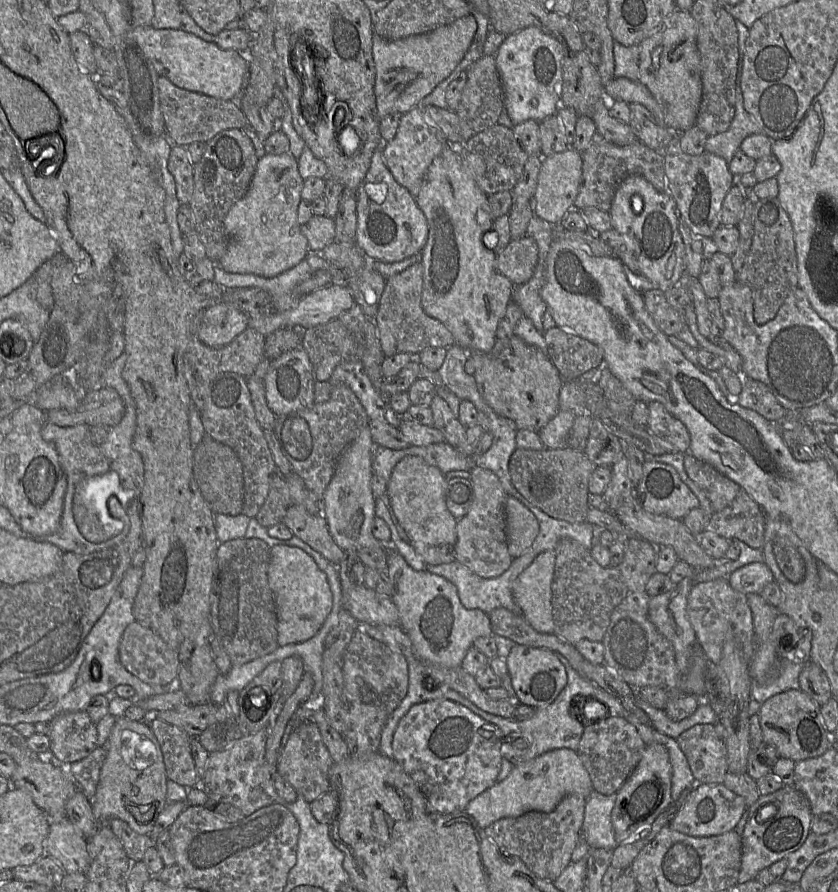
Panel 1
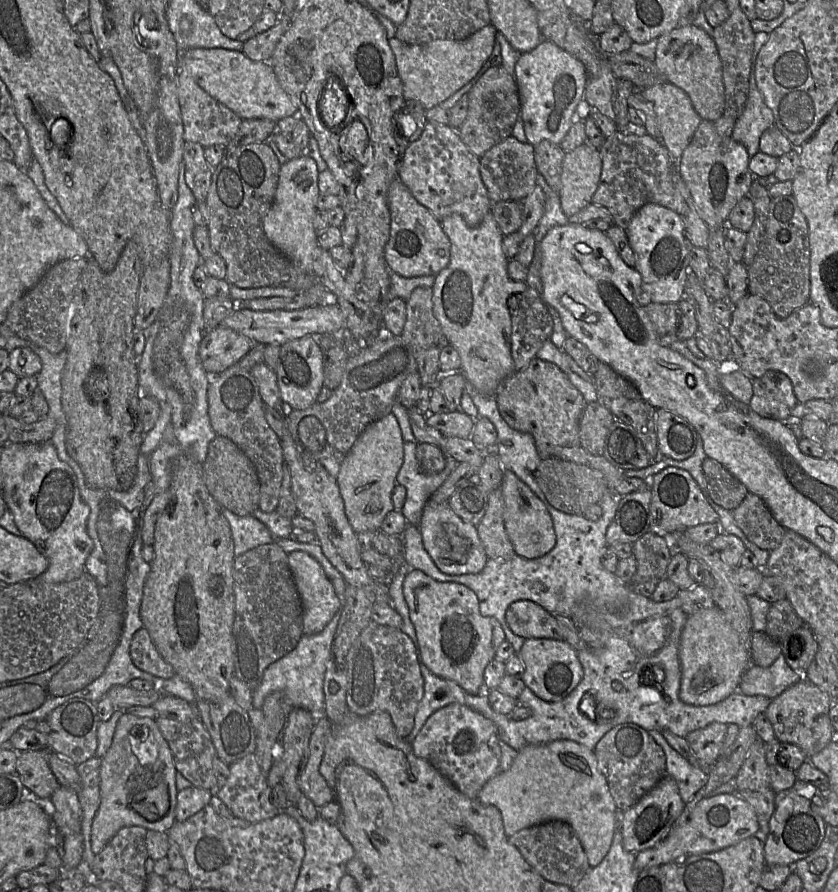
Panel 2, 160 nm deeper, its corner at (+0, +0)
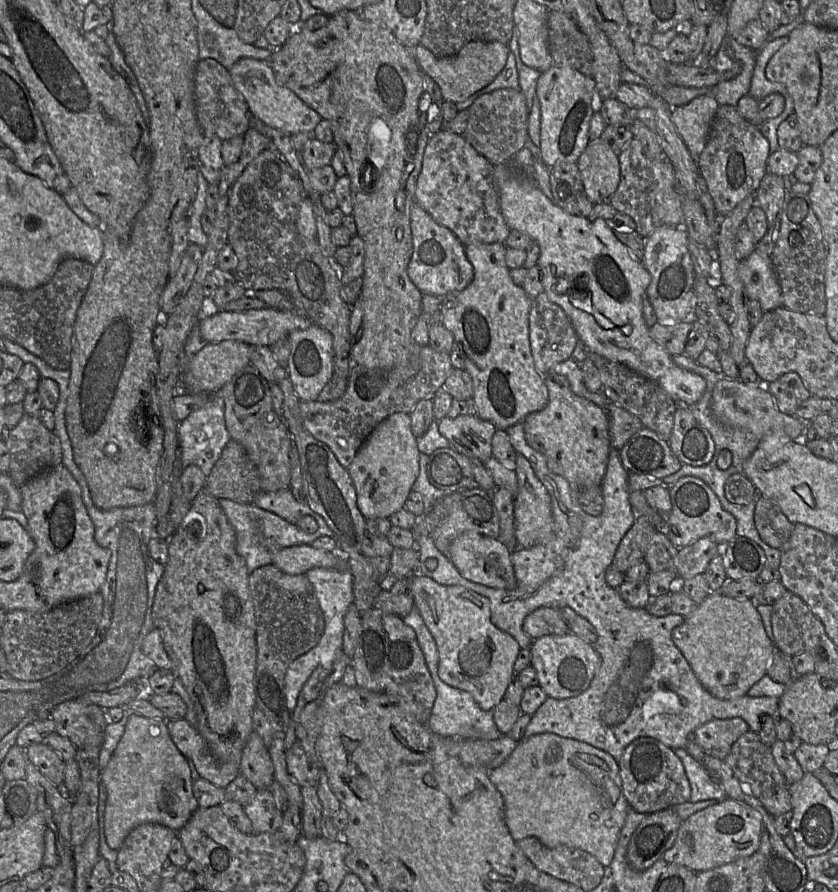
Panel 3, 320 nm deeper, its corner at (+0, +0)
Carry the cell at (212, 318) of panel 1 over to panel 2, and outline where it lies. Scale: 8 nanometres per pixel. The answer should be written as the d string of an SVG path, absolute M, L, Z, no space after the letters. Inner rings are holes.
M219 325L205 332L199 347L199 358L209 375L218 375L235 366L253 345L248 337Z

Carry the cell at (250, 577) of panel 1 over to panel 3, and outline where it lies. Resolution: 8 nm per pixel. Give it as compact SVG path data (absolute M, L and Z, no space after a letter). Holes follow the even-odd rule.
M268 564L250 572L248 582L256 619L256 707L264 712L276 731L285 732L292 718L292 711L286 705L284 693L287 668L296 658L319 643L325 628L324 616L314 588L306 574L290 575L281 571L274 564Z

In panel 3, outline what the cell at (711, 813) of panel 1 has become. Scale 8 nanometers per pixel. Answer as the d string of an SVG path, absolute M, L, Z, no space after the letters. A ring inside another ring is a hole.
M726 798L682 821L673 846L662 856L669 864L679 864L695 872L710 870L746 857L759 850L761 814L753 807Z

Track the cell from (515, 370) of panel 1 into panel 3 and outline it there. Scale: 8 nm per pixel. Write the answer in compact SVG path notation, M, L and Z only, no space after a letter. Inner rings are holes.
M554 371L542 376L548 389L548 403L544 409L529 414L522 422L528 444L544 456L551 472L564 477L570 484L585 487L601 485L611 451L609 420L606 413L593 402L576 395L565 376Z

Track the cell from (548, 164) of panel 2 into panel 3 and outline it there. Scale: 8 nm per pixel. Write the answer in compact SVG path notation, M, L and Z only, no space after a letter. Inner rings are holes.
M560 162L549 168L554 203L566 213L588 217L594 204L587 198L578 167Z

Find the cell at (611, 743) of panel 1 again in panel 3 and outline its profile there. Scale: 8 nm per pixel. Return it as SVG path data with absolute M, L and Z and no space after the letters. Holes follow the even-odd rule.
M639 737L624 749L618 758L625 798L638 812L657 812L690 802L691 786L685 768L672 748L651 737Z

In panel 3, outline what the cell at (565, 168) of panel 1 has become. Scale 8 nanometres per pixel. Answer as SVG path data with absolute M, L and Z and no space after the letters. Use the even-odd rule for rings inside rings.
M602 139L590 141L576 163L587 198L595 205L608 201L620 182L620 163Z

